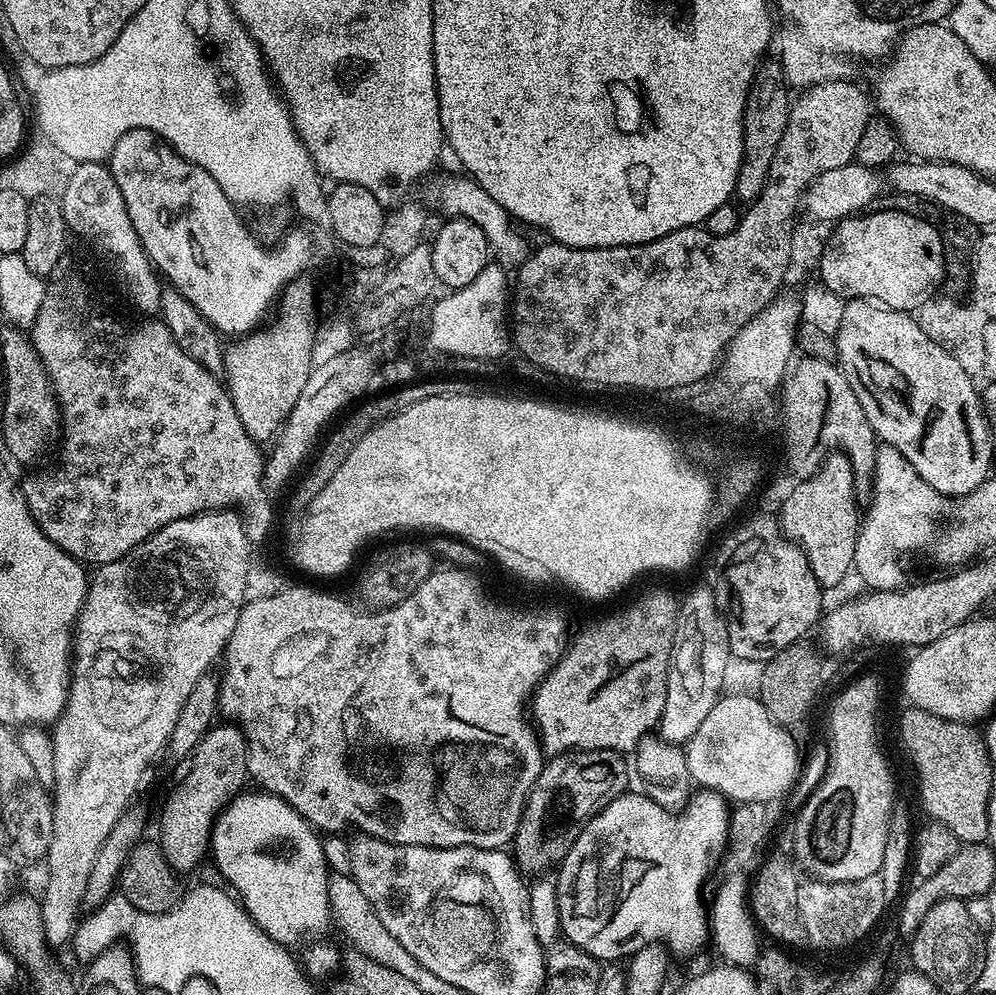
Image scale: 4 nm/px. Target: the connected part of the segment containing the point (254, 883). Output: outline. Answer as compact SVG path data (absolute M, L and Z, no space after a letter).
M263 790L248 791L241 791L220 809L216 825L212 827L210 860L216 863L221 878L225 880L223 883L238 897L248 917L274 942L293 946L303 940L312 940L332 924L328 897L330 871L324 857L324 844L319 840L321 837L317 829L280 796Z

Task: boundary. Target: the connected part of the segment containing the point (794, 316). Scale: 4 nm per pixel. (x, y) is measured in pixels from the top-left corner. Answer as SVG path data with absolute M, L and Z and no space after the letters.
M777 295L757 314L743 330L735 336L722 357L729 381L755 382L768 381L775 389L781 387L790 365L793 363L792 352L797 351L796 332L801 324L801 301L795 296Z

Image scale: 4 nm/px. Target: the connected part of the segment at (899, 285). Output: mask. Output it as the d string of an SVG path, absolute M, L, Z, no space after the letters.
M893 210L891 212L874 212L869 211L867 214L857 214L854 216L845 216L831 229L831 236L821 254L819 260L818 272L820 272L819 283L834 294L841 297L859 298L861 300L874 300L877 304L884 304L887 308L896 308L899 312L911 313L913 310L919 309L920 305L925 304L927 300L937 295L940 283L945 283L946 273L944 270L944 246L945 237L940 237L940 232L928 220L923 220L920 216L911 216L905 210Z

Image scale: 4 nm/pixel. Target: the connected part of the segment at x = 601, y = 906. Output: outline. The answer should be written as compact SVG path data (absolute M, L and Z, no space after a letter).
M629 790L624 795L614 798L614 802L610 802L610 806L606 806L589 824L584 825L582 834L578 834L574 846L558 865L560 876L555 877L558 918L563 939L601 962L623 961L625 958L633 956L647 943L656 941L663 941L667 945L669 953L685 952L686 955L692 956L710 940L710 916L706 911L706 900L700 897L700 891L703 890L704 883L707 882L708 875L712 872L712 863L715 862L716 856L723 857L728 846L729 801L715 791L700 790L688 799L688 805L685 806L683 812L674 813L662 810L662 806L658 806L658 802L654 802L649 796L643 795L639 791L636 792Z

